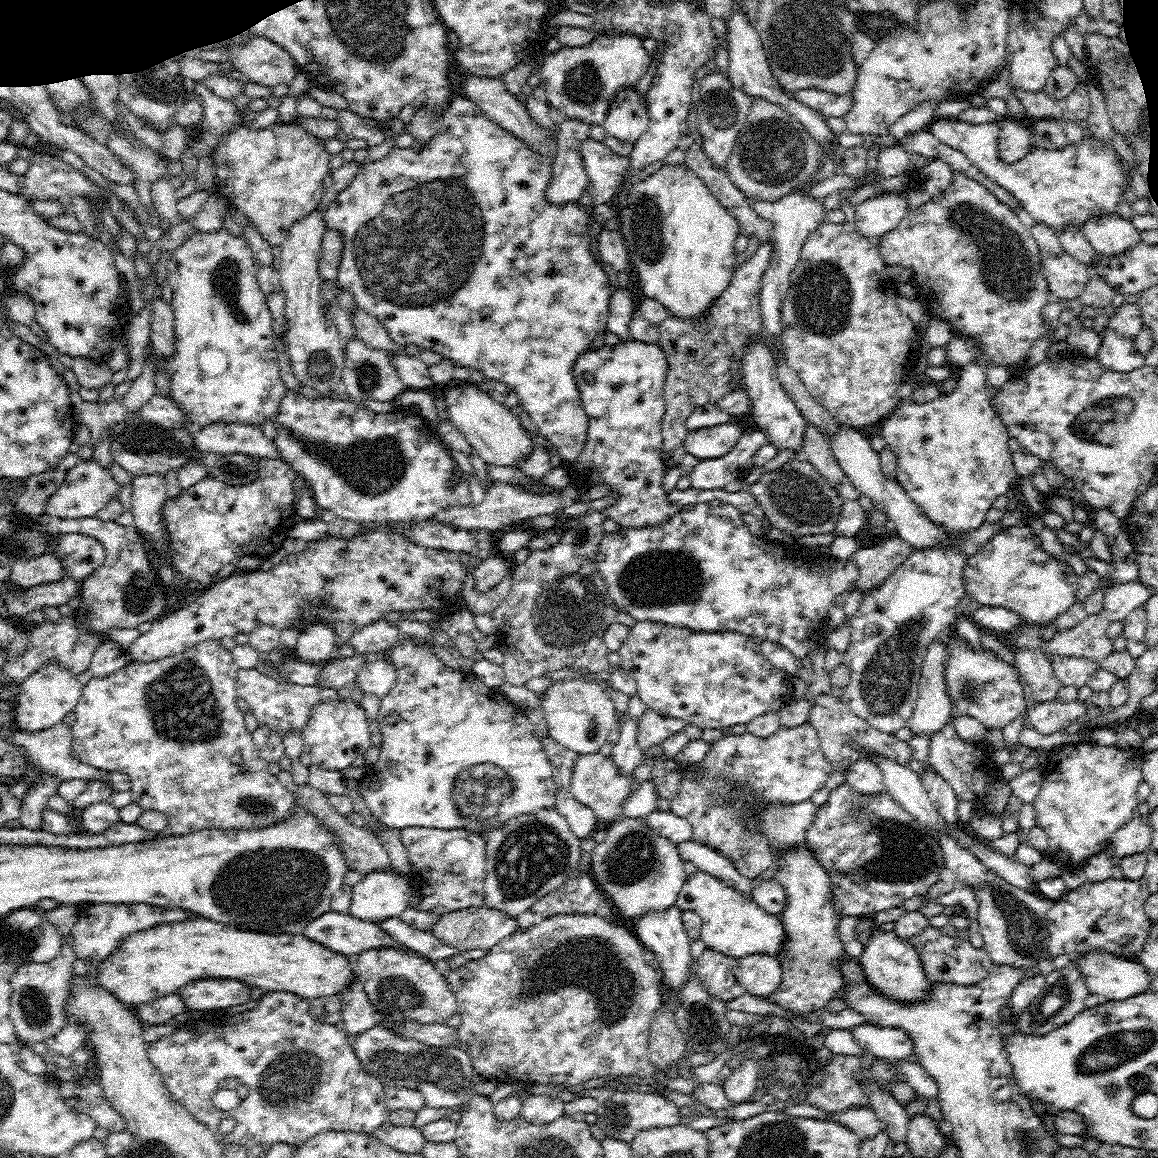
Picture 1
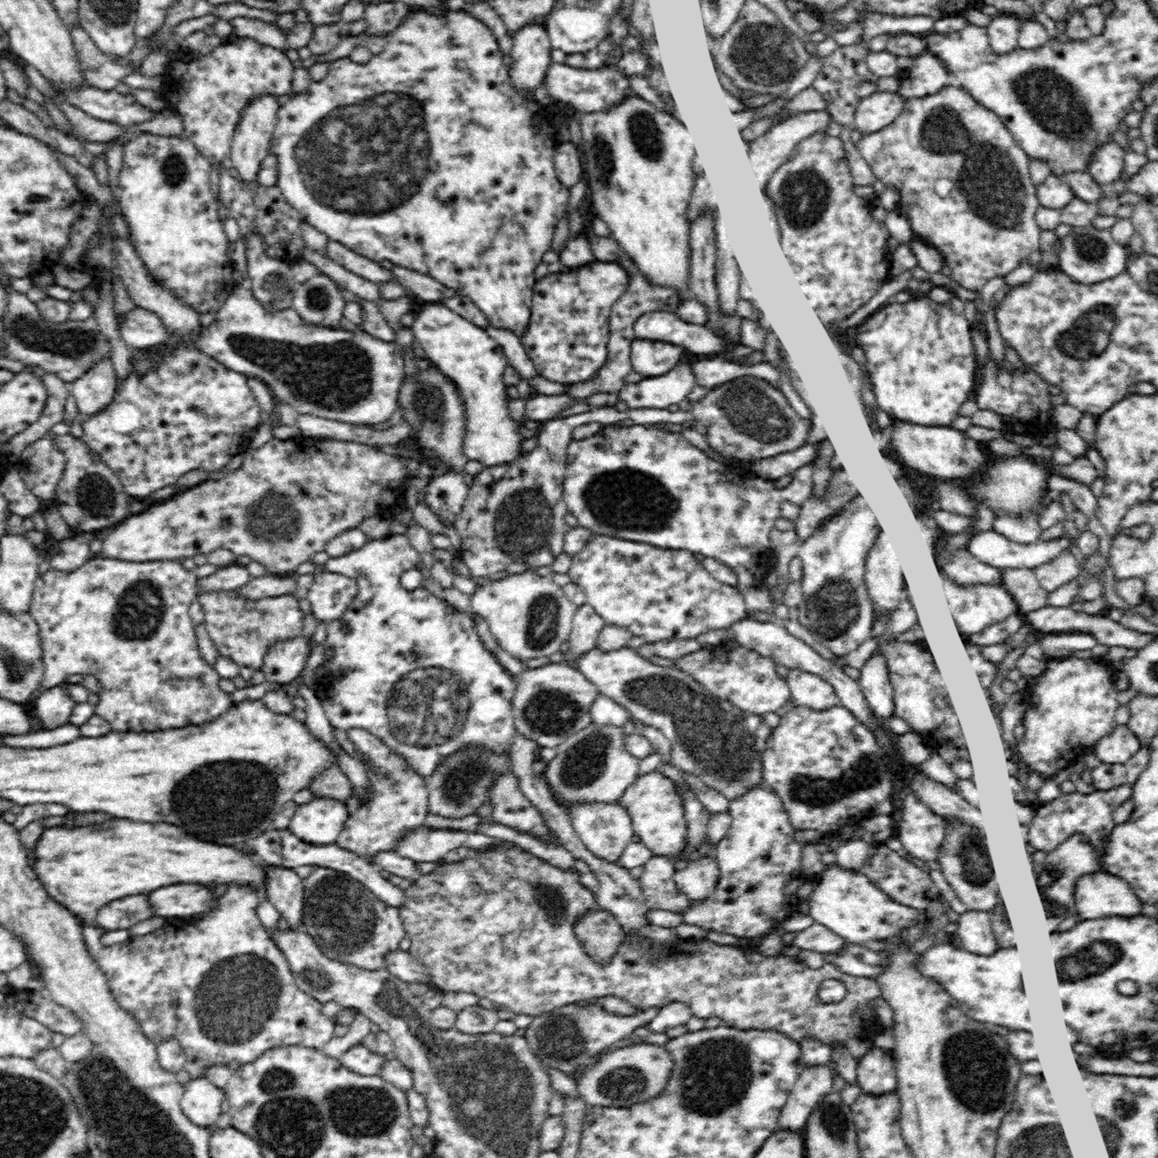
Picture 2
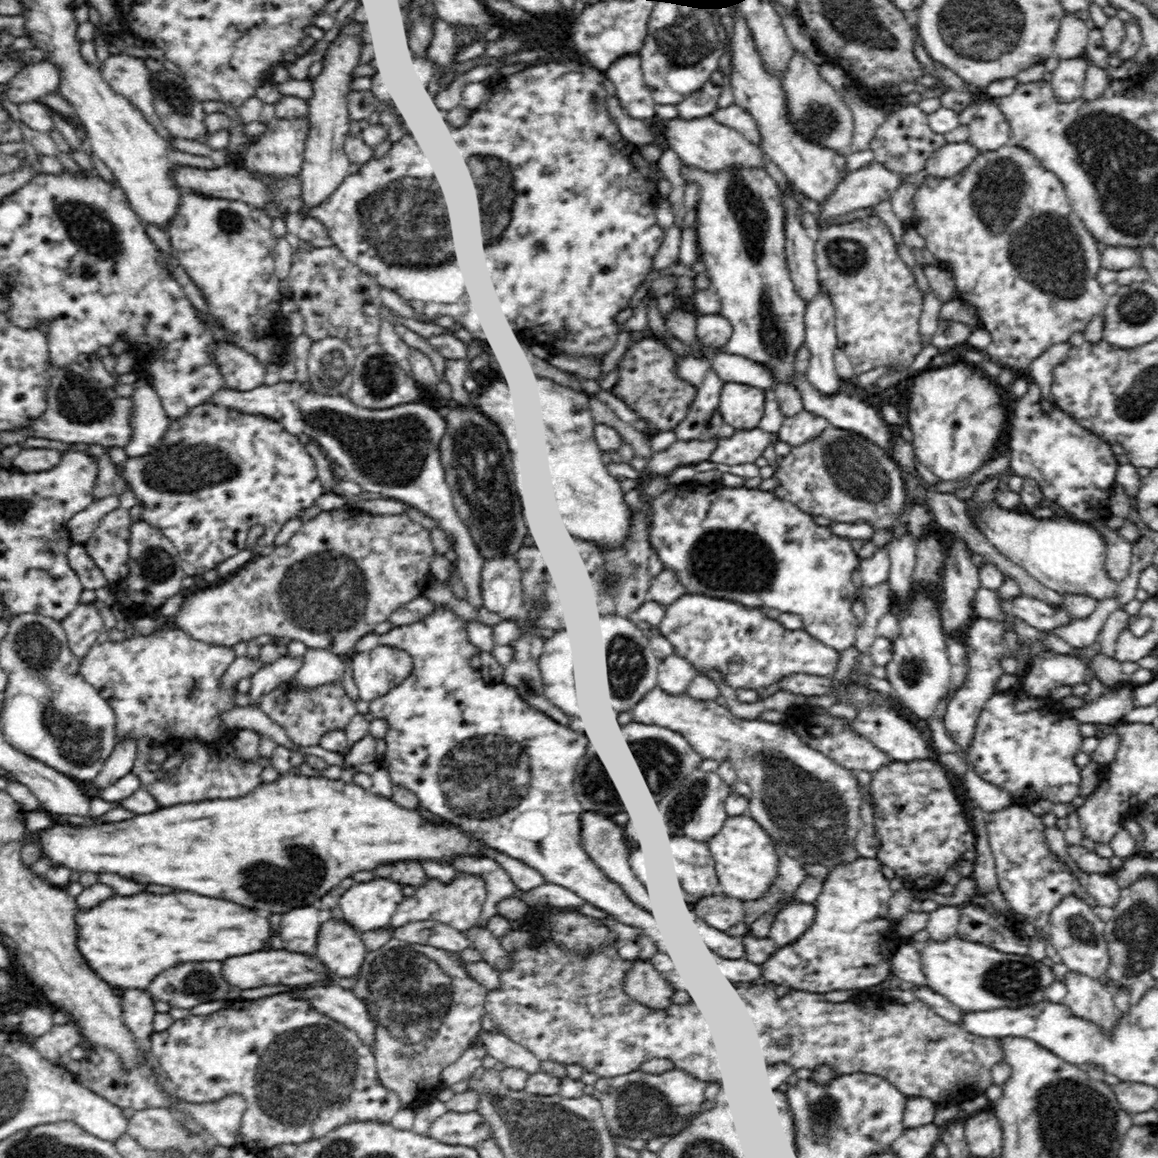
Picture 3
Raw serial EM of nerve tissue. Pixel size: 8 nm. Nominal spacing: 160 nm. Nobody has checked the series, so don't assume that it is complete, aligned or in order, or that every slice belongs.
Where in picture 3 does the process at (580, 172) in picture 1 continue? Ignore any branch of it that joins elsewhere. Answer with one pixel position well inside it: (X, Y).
(626, 72)

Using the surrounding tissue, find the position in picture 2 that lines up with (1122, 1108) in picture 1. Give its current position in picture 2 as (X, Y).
(1099, 1022)

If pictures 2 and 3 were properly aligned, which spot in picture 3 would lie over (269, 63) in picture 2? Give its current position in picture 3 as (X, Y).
(333, 135)

